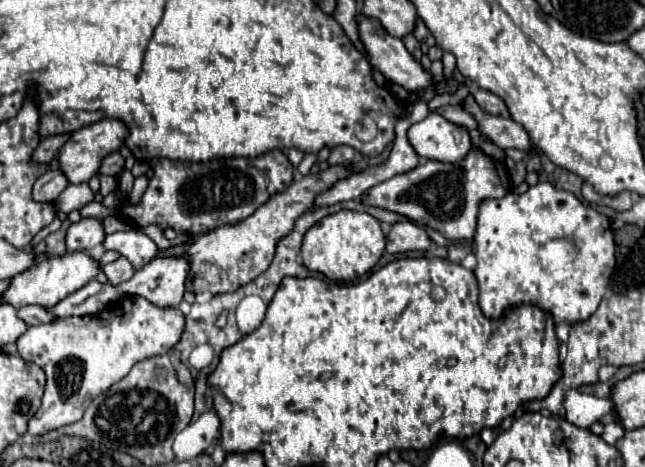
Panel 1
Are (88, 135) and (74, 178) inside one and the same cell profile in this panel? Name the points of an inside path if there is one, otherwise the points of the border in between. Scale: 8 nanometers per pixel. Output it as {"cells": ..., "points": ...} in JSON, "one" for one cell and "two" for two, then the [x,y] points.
{"cells":"one","points":[[93,161]]}

